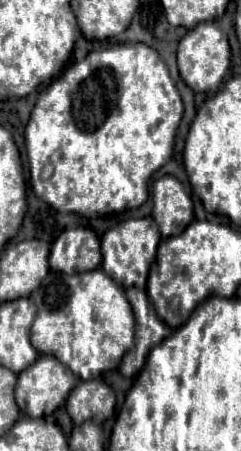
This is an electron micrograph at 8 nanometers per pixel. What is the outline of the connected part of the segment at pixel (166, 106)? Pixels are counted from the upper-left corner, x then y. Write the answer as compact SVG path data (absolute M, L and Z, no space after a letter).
M138 42L138 44L118 44L114 48L106 48L106 50L94 50L90 52L84 60L80 62L74 62L70 68L66 68L62 72L62 76L58 76L44 92L38 94L38 100L36 100L36 106L32 110L32 116L30 116L30 122L26 126L26 132L24 132L24 140L26 140L26 152L28 152L28 160L30 160L30 184L34 188L34 192L44 200L48 202L52 208L56 208L58 212L74 212L74 214L80 214L84 218L94 218L94 216L106 216L106 214L114 214L114 212L122 212L122 210L132 210L132 208L138 208L146 202L148 198L148 180L150 176L162 168L168 158L172 156L172 148L174 148L174 136L176 136L176 128L180 124L180 118L182 118L182 112L184 112L184 104L182 104L182 98L168 74L168 68L164 64L164 60L160 58L160 54Z

